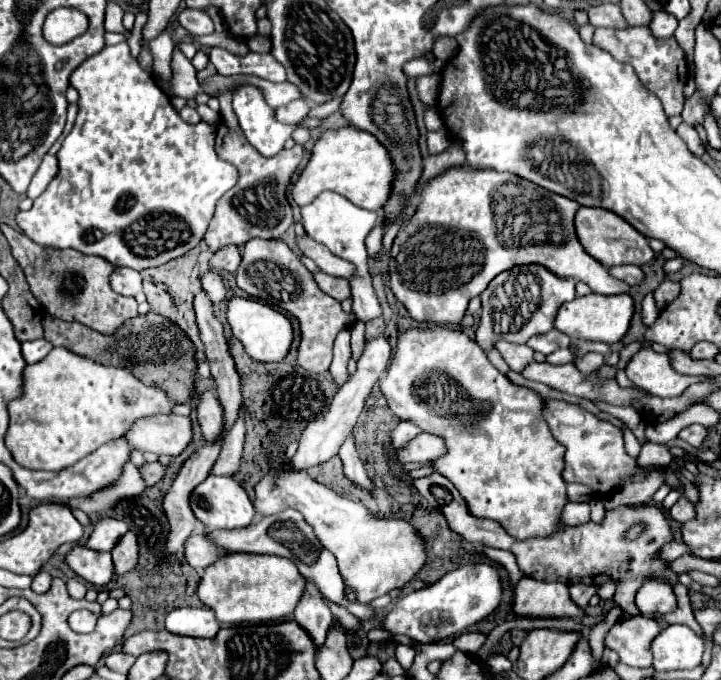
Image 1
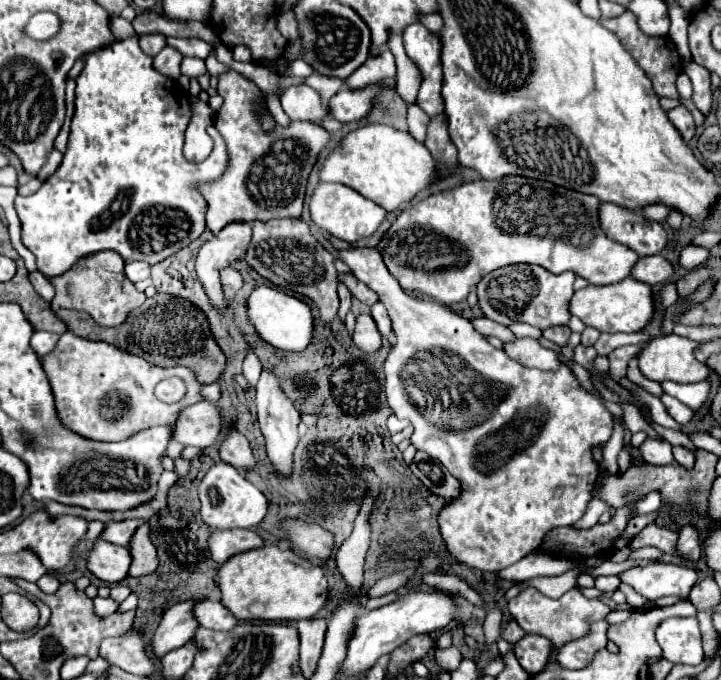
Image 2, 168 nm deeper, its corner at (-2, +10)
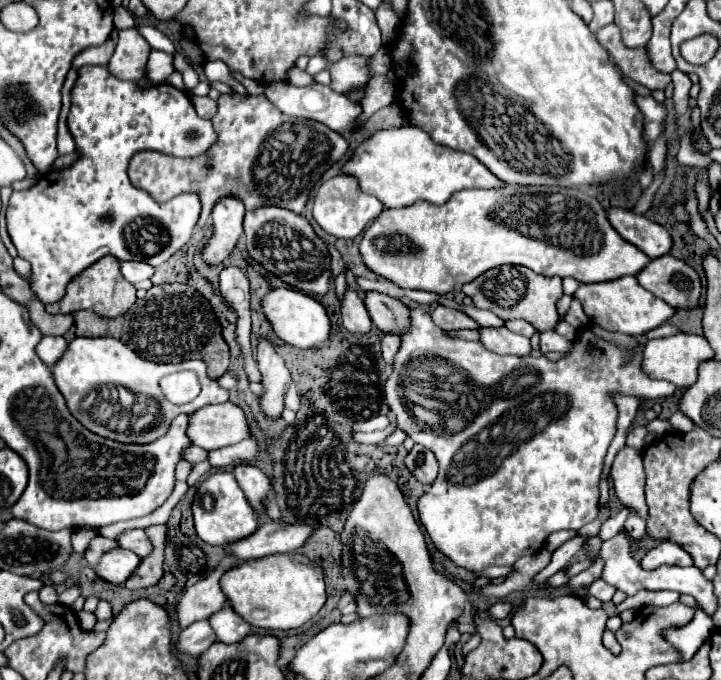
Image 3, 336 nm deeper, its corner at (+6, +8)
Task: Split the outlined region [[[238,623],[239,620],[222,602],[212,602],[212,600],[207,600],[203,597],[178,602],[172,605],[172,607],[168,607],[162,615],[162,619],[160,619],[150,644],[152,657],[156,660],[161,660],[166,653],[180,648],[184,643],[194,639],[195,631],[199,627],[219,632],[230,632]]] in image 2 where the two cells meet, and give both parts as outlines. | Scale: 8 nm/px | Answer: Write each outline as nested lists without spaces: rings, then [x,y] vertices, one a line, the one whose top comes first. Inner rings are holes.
[[[197,597],[181,601],[165,610],[151,640],[152,657],[161,660],[166,653],[180,648],[184,643],[194,639],[199,622],[193,617],[192,611],[193,607],[203,599],[203,597]]]
[[[205,598],[193,607],[192,613],[199,622],[199,627],[214,631],[230,632],[239,623],[239,620],[222,602],[212,602]]]

